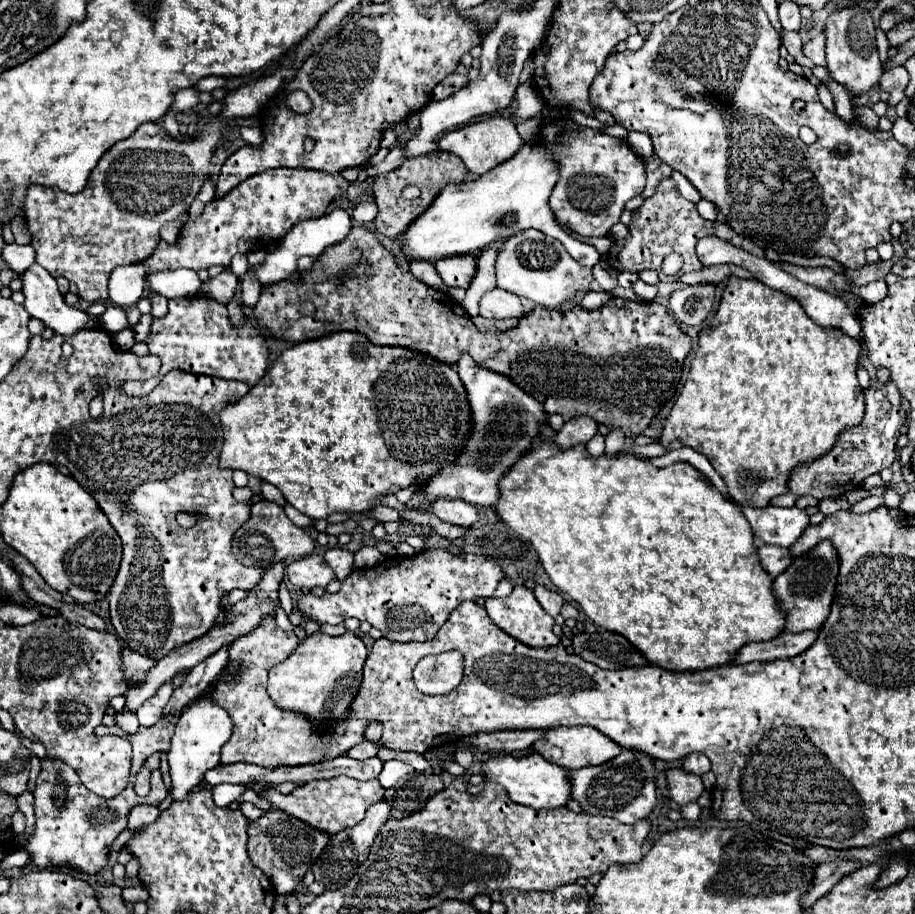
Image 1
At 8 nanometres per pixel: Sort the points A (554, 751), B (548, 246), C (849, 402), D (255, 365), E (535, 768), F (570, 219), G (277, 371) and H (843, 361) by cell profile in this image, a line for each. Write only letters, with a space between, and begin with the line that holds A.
A
B
C H
D
E
F
G

